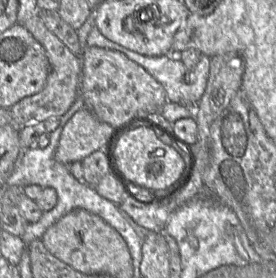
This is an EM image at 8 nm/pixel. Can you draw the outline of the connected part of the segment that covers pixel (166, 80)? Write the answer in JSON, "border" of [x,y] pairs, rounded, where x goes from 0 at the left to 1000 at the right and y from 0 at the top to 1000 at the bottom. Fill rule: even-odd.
{"border":[[[348,94],[330,104],[319,126],[315,165],[351,165],[428,183],[475,219],[518,241],[551,277],[558,277],[594,313],[605,342],[609,367],[576,403],[605,435],[627,446],[659,424],[703,424],[703,388],[732,353],[750,309],[750,288],[761,263],[761,205],[728,198],[725,216],[699,245],[678,245],[638,198],[525,201],[457,176],[373,129]]]}

